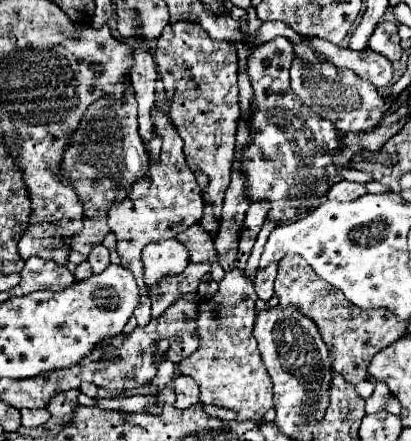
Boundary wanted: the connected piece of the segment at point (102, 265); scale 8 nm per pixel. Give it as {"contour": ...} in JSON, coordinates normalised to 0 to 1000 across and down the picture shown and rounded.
{"contour":[[[253,556],[243,560],[229,560],[224,574],[214,578],[214,596],[224,601],[224,615],[238,619],[248,610],[258,610],[268,601],[268,583],[263,583],[263,565]]]}

